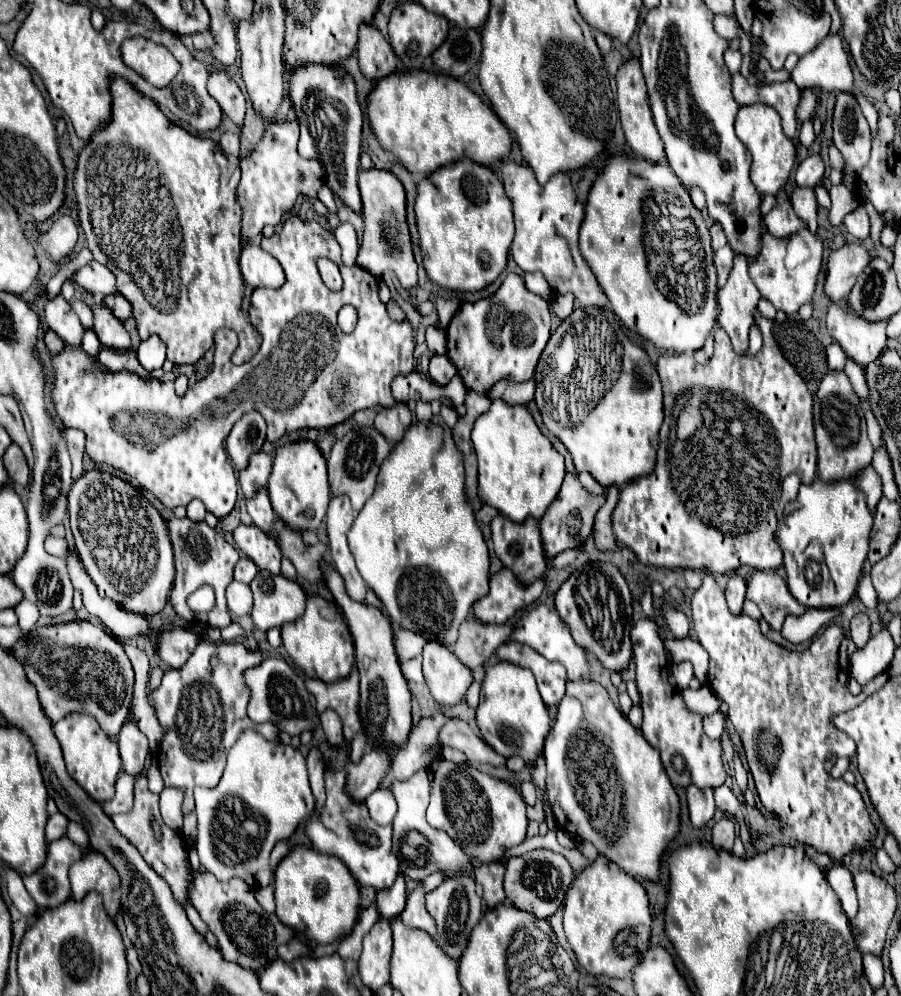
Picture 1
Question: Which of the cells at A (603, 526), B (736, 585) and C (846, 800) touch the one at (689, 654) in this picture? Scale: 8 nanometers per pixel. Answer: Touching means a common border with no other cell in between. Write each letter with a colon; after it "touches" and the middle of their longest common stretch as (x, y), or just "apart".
A: apart
B: apart
C: touches (707, 658)

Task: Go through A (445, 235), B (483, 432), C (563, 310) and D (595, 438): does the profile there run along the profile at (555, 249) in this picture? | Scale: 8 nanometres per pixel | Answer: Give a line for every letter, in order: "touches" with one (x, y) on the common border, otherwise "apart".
A: touches (512, 213)
B: apart
C: touches (567, 293)
D: touches (595, 306)

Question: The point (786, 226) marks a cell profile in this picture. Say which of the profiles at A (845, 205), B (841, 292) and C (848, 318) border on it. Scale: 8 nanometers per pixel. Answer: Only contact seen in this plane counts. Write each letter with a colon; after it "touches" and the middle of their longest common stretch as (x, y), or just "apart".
A: apart
B: apart
C: apart

